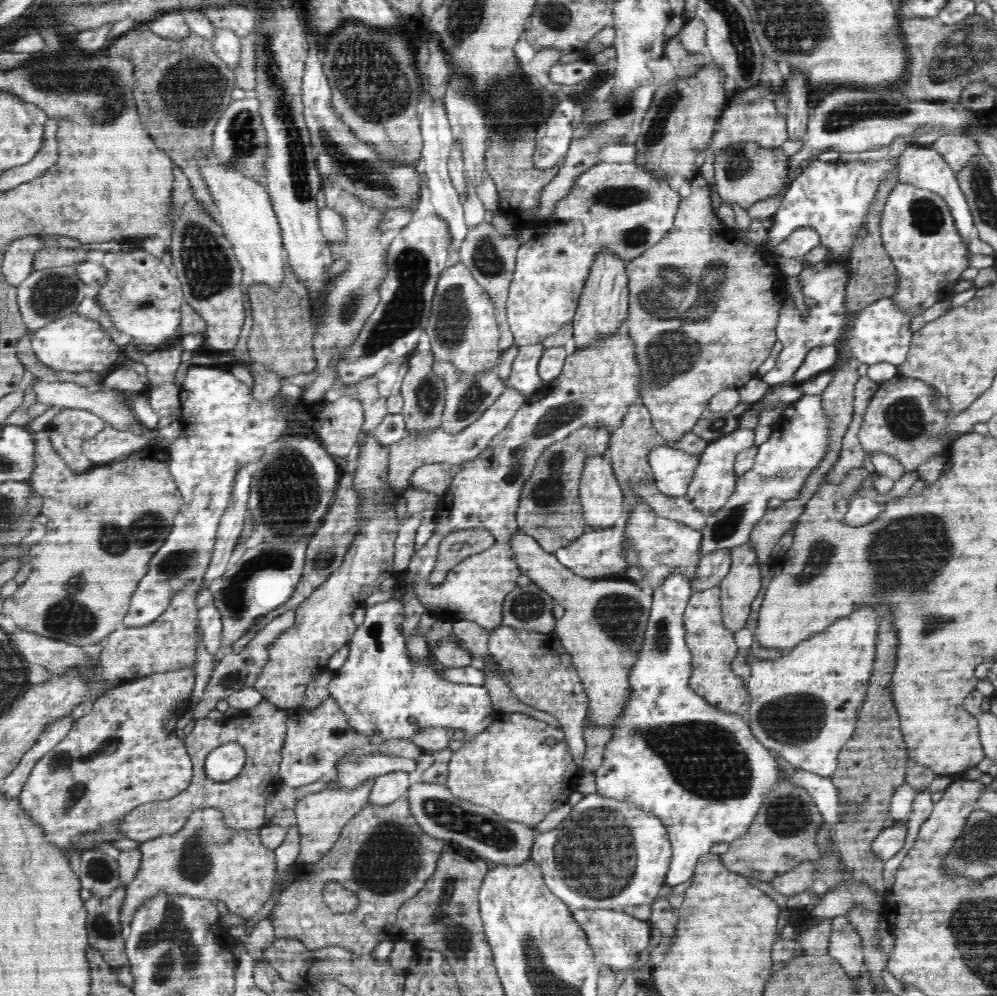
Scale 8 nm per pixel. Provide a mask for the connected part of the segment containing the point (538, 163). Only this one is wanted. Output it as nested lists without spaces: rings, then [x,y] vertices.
[[[560,110],[553,111],[542,126],[542,135],[535,146],[533,162],[538,170],[550,170],[562,161],[569,151],[572,125]]]

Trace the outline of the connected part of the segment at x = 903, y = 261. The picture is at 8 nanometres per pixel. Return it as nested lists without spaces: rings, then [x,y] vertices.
[[[900,182],[892,189],[879,224],[884,248],[900,279],[891,299],[915,317],[951,296],[952,288],[961,280],[960,274],[969,267],[970,252],[958,234],[949,206],[940,195],[907,182]]]

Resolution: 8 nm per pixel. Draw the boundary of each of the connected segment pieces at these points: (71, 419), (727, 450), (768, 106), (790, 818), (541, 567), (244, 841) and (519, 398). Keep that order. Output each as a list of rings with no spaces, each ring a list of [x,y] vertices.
[[[65,409],[46,424],[54,451],[60,455],[72,473],[86,473],[94,464],[83,454],[84,442],[96,437],[107,423],[85,409]]]
[[[739,430],[728,434],[707,444],[707,448],[700,454],[700,462],[692,473],[692,478],[687,488],[687,499],[695,505],[698,510],[707,516],[716,514],[734,492],[737,476],[735,475],[735,462],[738,454],[745,449],[755,445],[755,432],[750,430]]]
[[[739,92],[732,93],[729,97],[726,108],[718,120],[719,129],[713,135],[712,144],[707,145],[704,163],[699,167],[699,174],[711,185],[712,192],[712,210],[718,210],[722,199],[718,197],[716,191],[714,160],[718,154],[734,144],[743,144],[744,142],[753,142],[762,148],[778,148],[786,142],[787,136],[787,117],[780,114],[776,105],[772,101],[772,97],[762,97],[759,101],[751,103],[738,103],[737,96]]]
[[[770,751],[770,754],[778,761],[782,780],[766,794],[748,832],[742,838],[730,842],[727,852],[721,854],[726,869],[769,884],[778,876],[800,867],[802,862],[818,862],[821,859],[821,850],[815,845],[815,838],[824,822],[810,793],[789,782],[789,774],[797,769],[776,752]]]
[[[520,530],[513,537],[510,545],[512,545],[512,551],[514,551],[521,574],[529,576],[530,580],[534,581],[538,587],[552,596],[556,604],[560,604],[565,609],[564,616],[556,621],[554,630],[560,637],[564,649],[570,653],[573,666],[576,668],[584,692],[587,694],[589,705],[586,719],[591,724],[614,729],[616,718],[619,718],[620,714],[624,712],[626,700],[630,694],[628,675],[631,674],[632,668],[636,665],[640,646],[644,644],[644,632],[646,632],[653,603],[651,591],[647,591],[634,581],[624,577],[620,577],[620,580],[618,577],[614,580],[580,578],[572,570],[560,564],[554,553],[550,554],[545,551],[536,539]]]
[[[200,808],[194,810],[184,826],[174,834],[162,835],[141,843],[141,866],[133,882],[126,888],[124,905],[120,912],[120,923],[127,933],[128,926],[137,910],[150,902],[156,894],[184,894],[192,898],[221,901],[226,904],[229,912],[250,919],[256,916],[275,890],[276,861],[274,851],[266,849],[260,840],[261,829],[234,830],[224,822],[220,810]]]
[[[506,387],[506,390],[504,390],[503,394],[494,402],[493,406],[490,406],[474,424],[468,426],[468,428],[464,428],[464,430],[457,434],[448,434],[442,428],[438,428],[432,433],[425,433],[420,437],[412,437],[412,435],[408,434],[408,436],[400,440],[397,445],[392,445],[389,449],[388,480],[391,484],[391,490],[393,490],[395,494],[403,493],[409,486],[412,473],[420,469],[420,466],[435,463],[460,465],[464,462],[471,462],[474,458],[478,458],[478,456],[488,448],[487,446],[494,436],[498,436],[498,434],[508,426],[512,418],[516,415],[517,410],[526,402],[527,400],[524,394]]]

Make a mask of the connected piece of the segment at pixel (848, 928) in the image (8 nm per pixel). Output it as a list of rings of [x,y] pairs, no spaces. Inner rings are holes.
[[[837,916],[831,920],[832,934],[827,954],[838,960],[852,979],[866,972],[862,938],[850,919]]]

